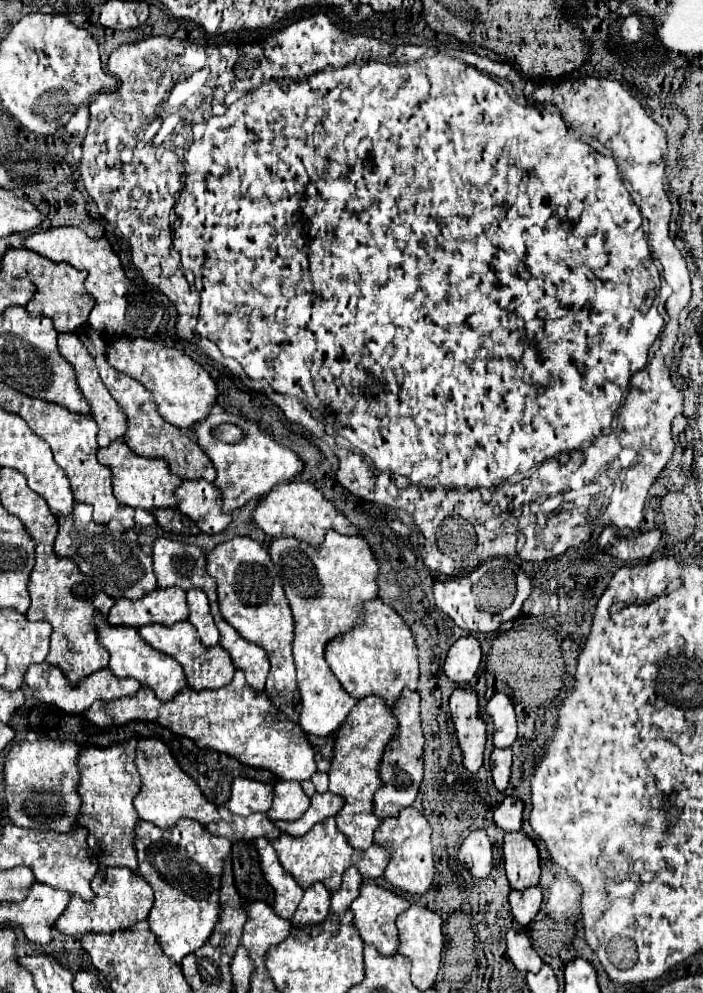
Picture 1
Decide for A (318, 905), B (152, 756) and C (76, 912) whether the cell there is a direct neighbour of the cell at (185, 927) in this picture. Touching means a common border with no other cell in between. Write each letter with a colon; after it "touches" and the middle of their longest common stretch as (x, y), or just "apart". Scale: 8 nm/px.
A: apart
B: touches (174, 824)
C: touches (150, 887)

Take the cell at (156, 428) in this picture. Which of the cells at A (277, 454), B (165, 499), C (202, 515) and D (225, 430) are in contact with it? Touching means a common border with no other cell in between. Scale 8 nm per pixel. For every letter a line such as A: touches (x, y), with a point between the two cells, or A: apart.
A: touches (204, 453)
B: touches (153, 458)
C: touches (199, 479)
D: apart

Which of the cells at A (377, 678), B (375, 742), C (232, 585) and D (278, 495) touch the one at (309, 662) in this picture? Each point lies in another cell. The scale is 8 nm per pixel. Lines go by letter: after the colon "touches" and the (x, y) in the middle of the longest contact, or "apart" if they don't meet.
A: touches (336, 636)
B: touches (345, 719)
C: touches (290, 609)
D: touches (320, 542)

